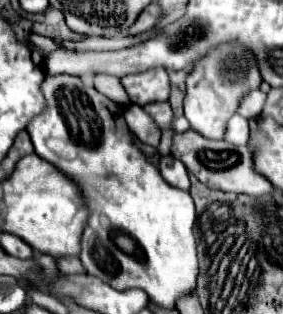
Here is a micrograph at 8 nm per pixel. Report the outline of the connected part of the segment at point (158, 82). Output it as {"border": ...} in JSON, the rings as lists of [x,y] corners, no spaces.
{"border":[[[153,68],[153,70],[141,72],[141,74],[123,76],[121,84],[133,104],[165,102],[165,100],[169,100],[169,94],[171,94],[169,76],[163,68]]]}

